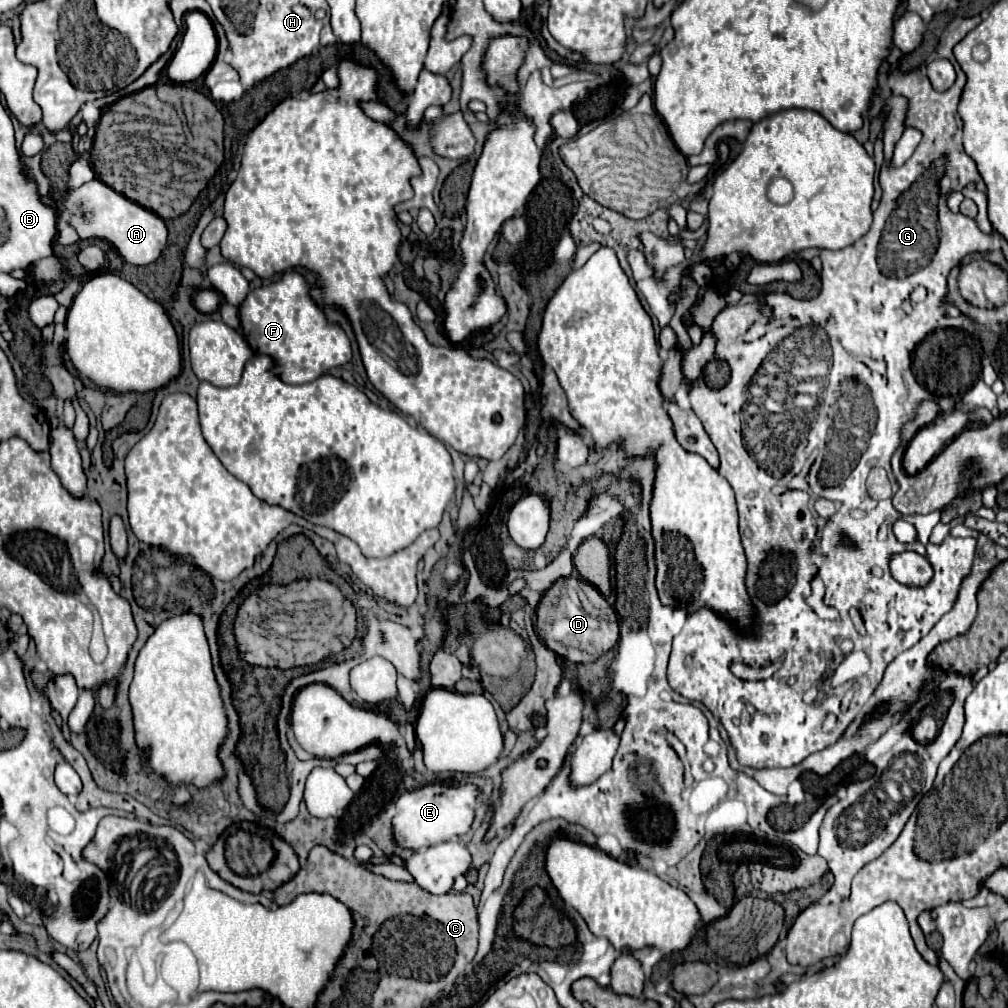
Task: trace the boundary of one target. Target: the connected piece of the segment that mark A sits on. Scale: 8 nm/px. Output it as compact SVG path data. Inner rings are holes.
M93 178L91 182L79 186L77 190L67 190L61 194L61 198L55 204L57 212L63 212L65 208L71 214L71 226L79 234L81 240L107 240L125 262L129 264L151 264L159 258L161 250L167 242L167 226L165 222L149 212L147 208L141 208L139 204L133 204L101 180ZM71 196L79 196L79 202L71 200Z

